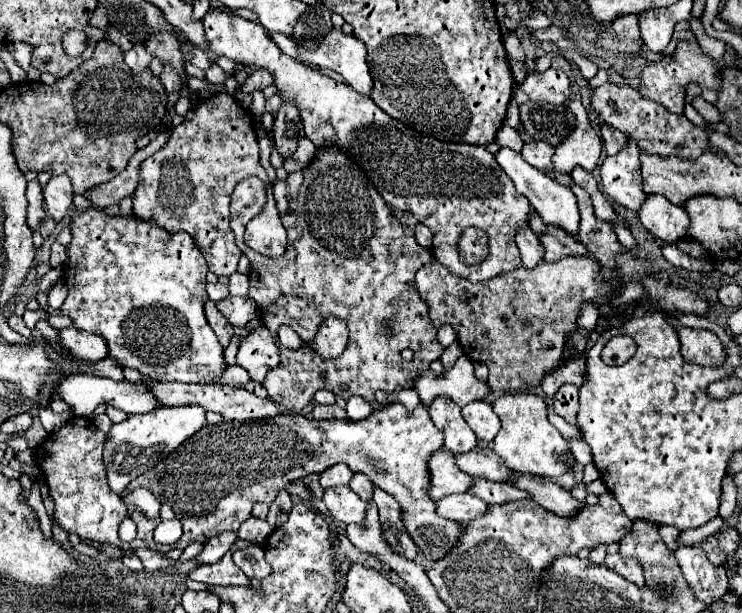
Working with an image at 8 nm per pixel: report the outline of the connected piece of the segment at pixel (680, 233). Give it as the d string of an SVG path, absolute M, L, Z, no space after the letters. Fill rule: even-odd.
M650 194L638 210L642 226L664 242L678 242L686 236L688 214L660 194Z

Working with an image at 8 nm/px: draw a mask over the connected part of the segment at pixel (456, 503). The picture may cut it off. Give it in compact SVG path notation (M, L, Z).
M450 494L442 500L436 502L436 514L442 516L442 518L448 518L448 520L456 520L460 524L468 522L468 520L474 520L476 516L484 514L486 512L486 504L472 496L472 494Z

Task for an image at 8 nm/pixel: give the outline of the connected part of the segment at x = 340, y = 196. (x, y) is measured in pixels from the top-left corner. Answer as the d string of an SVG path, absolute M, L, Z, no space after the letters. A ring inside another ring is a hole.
M336 146L318 148L318 154L304 170L288 174L286 180L276 180L274 198L288 232L288 250L282 258L266 258L262 254L256 254L242 240L244 224L256 214L256 208L264 208L264 202L266 202L264 182L256 176L248 176L240 180L234 188L232 206L230 206L232 232L236 236L236 244L242 250L242 254L250 260L248 294L260 306L260 318L264 326L276 338L278 328L286 324L294 328L304 342L304 346L298 352L284 350L284 346L278 344L280 370L268 372L266 380L262 382L264 388L268 390L268 396L276 404L284 406L286 410L300 412L304 406L308 406L316 390L326 388L346 400L358 394L370 404L374 404L374 408L382 408L382 404L374 402L376 390L392 392L400 388L410 388L412 376L428 370L430 364L438 360L444 352L444 348L436 340L436 328L432 328L428 320L428 306L420 300L414 284L414 274L420 266L430 262L430 252L416 242L414 230L402 224L394 216L394 212L388 208L384 198L376 192L374 184L368 180L362 168L344 150ZM328 316L336 316L344 320L346 326L350 328L350 354L324 360L318 354L310 354L306 344L314 340L314 336L320 330L320 324ZM384 320L392 322L394 334L390 338L382 330ZM404 348L410 348L414 352L414 362L406 362L400 356Z

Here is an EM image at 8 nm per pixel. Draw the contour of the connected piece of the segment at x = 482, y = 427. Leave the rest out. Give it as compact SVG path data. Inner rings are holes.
M478 400L478 402L464 406L462 416L468 422L468 426L474 430L474 434L484 442L492 442L500 430L500 420L494 414L490 402Z

